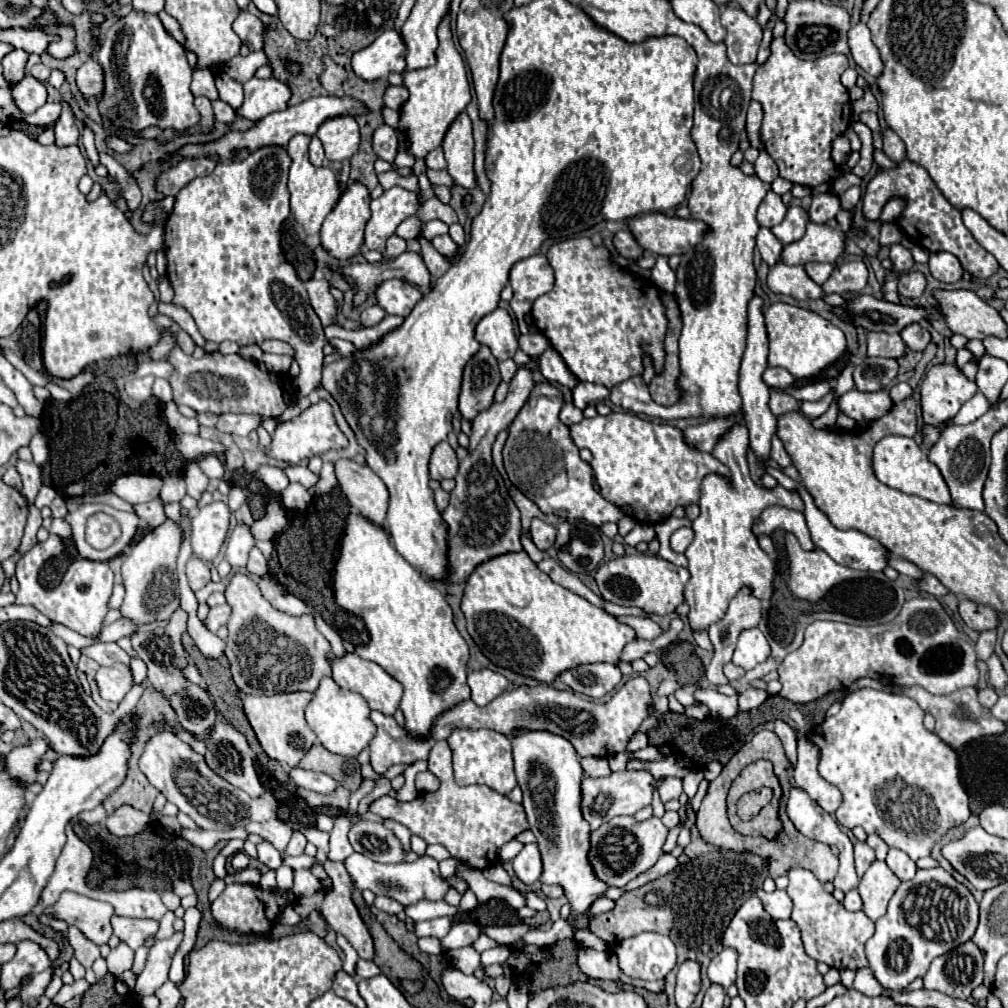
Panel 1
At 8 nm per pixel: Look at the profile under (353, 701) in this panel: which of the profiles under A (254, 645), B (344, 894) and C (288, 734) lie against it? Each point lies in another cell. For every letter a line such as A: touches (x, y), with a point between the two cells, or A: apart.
A: touches (319, 682)
B: apart
C: touches (307, 721)

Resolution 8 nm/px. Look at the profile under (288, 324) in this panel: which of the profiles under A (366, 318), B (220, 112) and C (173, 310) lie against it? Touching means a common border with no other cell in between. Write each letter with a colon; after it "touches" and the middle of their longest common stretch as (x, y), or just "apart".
A: apart
B: apart
C: touches (192, 317)

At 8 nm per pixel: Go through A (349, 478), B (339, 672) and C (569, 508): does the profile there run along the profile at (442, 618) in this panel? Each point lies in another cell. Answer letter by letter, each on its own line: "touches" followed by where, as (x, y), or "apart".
A: touches (367, 518)
B: touches (385, 672)
C: apart

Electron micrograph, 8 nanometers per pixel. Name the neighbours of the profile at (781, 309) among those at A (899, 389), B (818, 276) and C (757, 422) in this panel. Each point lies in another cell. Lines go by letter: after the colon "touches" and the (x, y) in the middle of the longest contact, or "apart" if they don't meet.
A: apart
B: apart
C: touches (766, 337)

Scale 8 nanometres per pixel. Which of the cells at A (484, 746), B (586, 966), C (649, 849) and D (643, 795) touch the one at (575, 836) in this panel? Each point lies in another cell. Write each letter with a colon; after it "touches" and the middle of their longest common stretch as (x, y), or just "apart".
A: touches (512, 762)
B: touches (594, 948)
C: touches (591, 863)
D: touches (581, 807)

